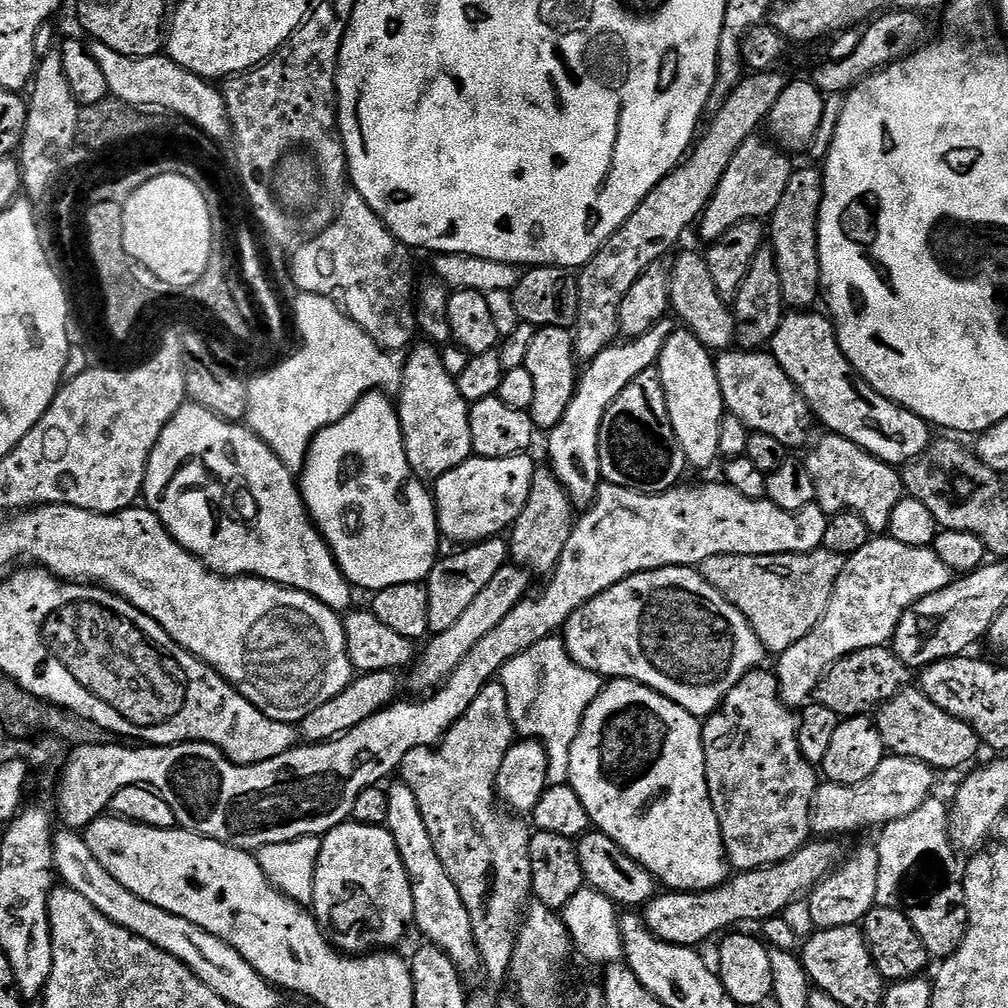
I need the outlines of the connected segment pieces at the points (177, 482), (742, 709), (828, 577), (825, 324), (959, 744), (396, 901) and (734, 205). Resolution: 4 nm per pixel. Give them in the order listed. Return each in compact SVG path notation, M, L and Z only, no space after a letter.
M185 402L174 414L174 418L170 418L170 422L162 430L162 434L150 454L142 500L155 516L160 517L170 535L186 551L197 556L203 562L204 567L209 568L211 572L217 572L220 576L256 576L260 580L269 580L275 584L281 584L284 588L297 588L299 592L305 592L314 598L318 598L323 604L333 608L337 614L347 613L353 607L353 585L348 583L344 572L337 566L336 557L332 555L331 548L328 547L324 537L320 535L320 529L316 527L312 517L309 516L308 507L304 504L302 488L297 477L280 461L278 454L274 454L274 450L270 450L270 446L266 446L266 442L259 440L251 428L243 423L223 420L221 416L215 416L210 410L206 410L202 406Z
M757 670L746 674L746 678L742 678L742 682L738 682L738 686L734 686L734 690L730 690L730 694L726 694L726 698L720 703L719 708L711 716L707 717L702 724L704 730L704 757L706 758L706 782L708 783L710 802L714 806L714 814L718 814L718 826L722 830L724 851L728 853L728 863L736 872L749 872L755 868L769 868L771 864L788 860L795 852L802 850L813 835L812 799L816 796L818 772L802 754L802 750L798 746L800 722L797 713L782 702L775 671L764 671Z
M823 550L787 552L781 556L714 554L714 558L699 564L698 571L744 615L764 649L779 654L790 650L794 642L802 642L818 626L830 606L844 562L845 557Z
M792 310L785 315L783 322L778 326L770 345L770 354L786 370L790 382L802 394L808 407L812 409L812 415L817 421L825 424L829 433L846 438L854 442L862 450L866 450L871 456L877 456L893 466L903 466L914 457L920 456L928 448L930 443L930 425L928 421L916 416L910 410L906 410L893 400L887 400L882 394L878 394L872 387L860 377L854 370L854 366L846 358L846 354L840 348L836 337L836 325L827 315L819 316L816 310Z
M916 686L905 688L880 705L874 719L884 747L891 755L917 760L933 770L960 768L970 763L982 749L980 736L970 725L934 706L934 702L930 702L930 698Z
M345 822L336 828L331 828L324 835L320 842L320 853L316 863L316 873L314 874L314 894L310 905L311 911L317 920L320 921L320 927L324 929L333 948L345 954L366 954L371 950L378 950L387 946L396 946L404 936L404 931L410 928L412 924L412 915L414 914L414 898L410 894L410 878L406 874L406 866L402 866L402 858L398 854L396 837L389 832L387 827L374 826L368 824L359 824L355 822Z
M757 134L742 142L730 166L726 166L726 174L722 174L718 190L714 190L698 221L698 229L700 228L700 236L704 242L722 238L722 234L726 234L730 226L738 226L738 222L743 220L771 217L778 202L782 202L782 194L786 194L786 182L790 182L794 164L788 161L791 159L775 143L767 139L764 141L762 136Z

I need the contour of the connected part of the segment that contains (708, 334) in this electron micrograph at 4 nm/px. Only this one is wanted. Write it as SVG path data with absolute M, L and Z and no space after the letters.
M684 252L676 260L676 269L671 269L668 289L672 295L670 305L673 313L680 315L685 329L693 332L710 350L728 350L736 338L736 320L732 317L729 301L718 294L714 278L710 278L710 266L703 255Z

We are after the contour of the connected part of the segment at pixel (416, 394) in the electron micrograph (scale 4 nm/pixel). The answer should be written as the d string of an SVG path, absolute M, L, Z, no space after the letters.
M417 343L407 353L404 376L398 389L398 411L406 458L413 473L421 478L438 478L462 466L462 462L474 455L470 438L470 405L462 398L455 376L446 374L440 354L441 349L431 343Z

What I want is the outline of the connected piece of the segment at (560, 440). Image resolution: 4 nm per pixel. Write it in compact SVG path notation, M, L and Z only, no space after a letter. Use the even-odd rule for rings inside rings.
M671 319L659 320L650 331L641 336L625 339L623 342L613 343L612 347L602 350L593 360L587 361L588 368L579 373L576 393L566 406L566 414L562 414L562 422L554 426L547 433L548 456L552 473L562 482L562 486L568 491L572 500L572 507L576 510L587 510L596 500L596 492L600 489L602 477L600 475L600 427L606 410L642 374L647 368L656 368L662 346L670 338L674 330ZM624 343L624 344L620 344Z

